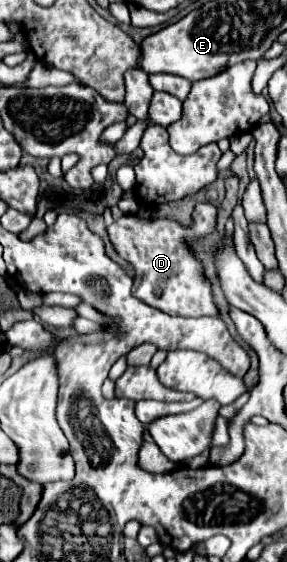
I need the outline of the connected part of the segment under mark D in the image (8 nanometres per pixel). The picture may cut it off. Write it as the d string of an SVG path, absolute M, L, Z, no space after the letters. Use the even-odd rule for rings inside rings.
M201 204L201 210L193 210L193 226L183 226L169 218L145 220L145 218L139 218L137 214L123 214L117 222L113 222L109 226L113 246L137 270L137 278L133 284L133 296L173 316L217 318L219 314L213 304L211 284L205 280L199 260L191 258L191 252L185 246L185 240L211 234L215 230L215 218L217 218L215 206ZM131 226L135 226L135 232L129 232Z

